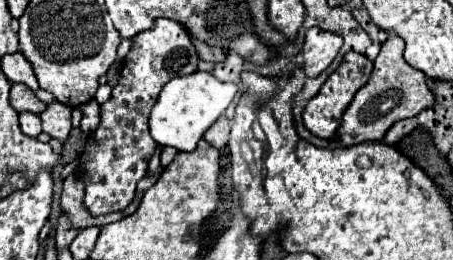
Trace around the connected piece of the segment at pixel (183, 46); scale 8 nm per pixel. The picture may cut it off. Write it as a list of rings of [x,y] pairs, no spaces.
[[[161,17],[155,25],[133,39],[133,47],[125,57],[125,65],[119,83],[113,87],[111,99],[101,105],[101,123],[87,139],[81,155],[79,179],[85,185],[83,205],[91,215],[105,215],[123,211],[135,197],[139,179],[147,173],[147,163],[157,149],[149,133],[149,113],[155,105],[163,85],[179,75],[191,75],[197,71],[197,51],[189,41],[181,23]]]

